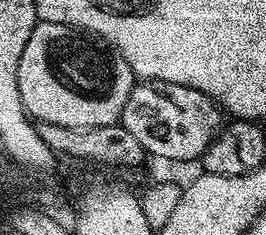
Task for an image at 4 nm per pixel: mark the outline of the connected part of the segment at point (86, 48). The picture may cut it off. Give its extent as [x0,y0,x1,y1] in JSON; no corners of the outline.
[18,21,138,128]

